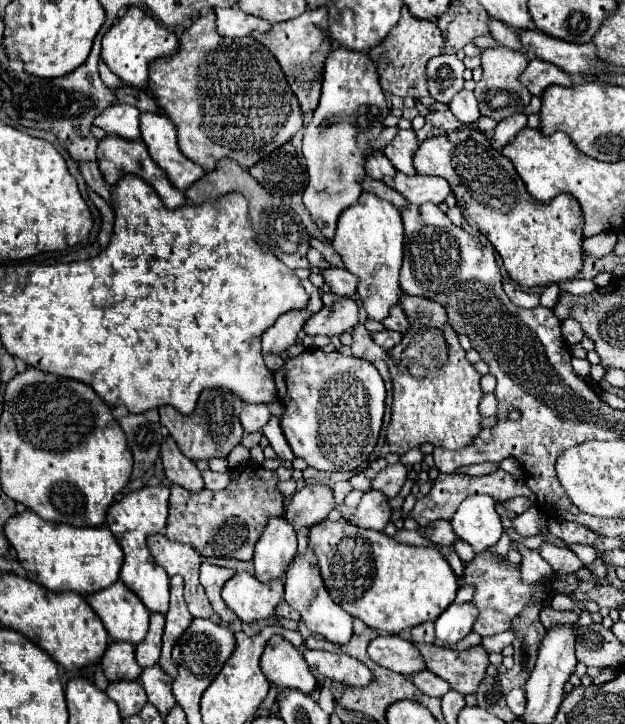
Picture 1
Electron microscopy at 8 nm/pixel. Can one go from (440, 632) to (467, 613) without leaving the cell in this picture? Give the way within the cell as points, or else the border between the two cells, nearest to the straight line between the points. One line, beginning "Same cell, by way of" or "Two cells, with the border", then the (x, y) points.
Same cell, by way of (453, 620)

